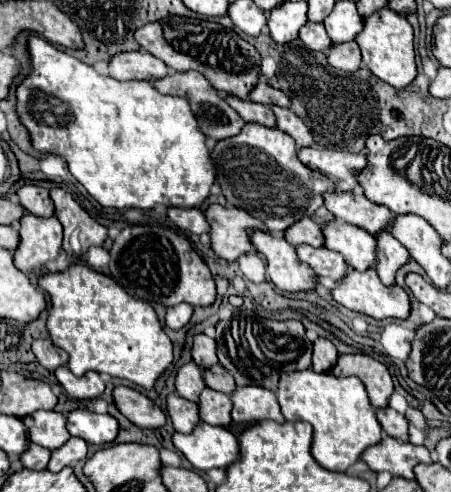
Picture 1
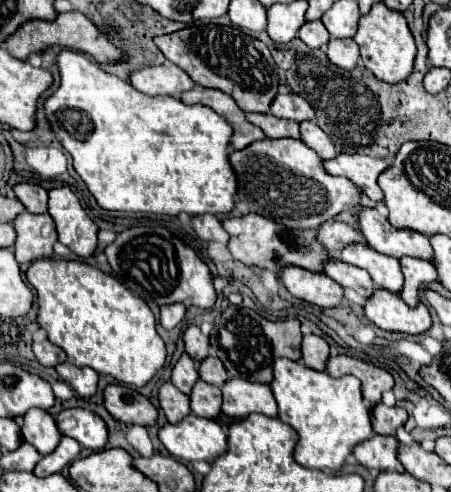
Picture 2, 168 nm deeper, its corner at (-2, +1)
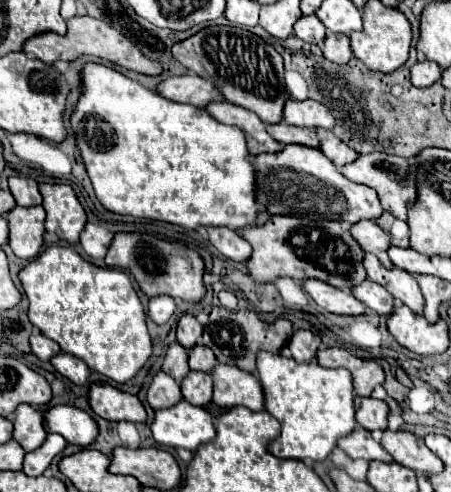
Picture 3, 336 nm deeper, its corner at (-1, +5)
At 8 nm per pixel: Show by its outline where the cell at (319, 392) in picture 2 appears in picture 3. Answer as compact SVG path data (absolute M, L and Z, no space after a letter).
M285 353L257 355L257 377L265 395L265 411L281 423L281 435L269 443L269 453L281 459L323 461L337 439L355 429L353 379L343 367L325 369L319 363L297 363Z

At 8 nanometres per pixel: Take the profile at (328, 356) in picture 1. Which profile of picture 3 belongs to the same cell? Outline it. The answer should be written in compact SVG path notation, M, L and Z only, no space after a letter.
M295 331L287 343L287 351L299 363L311 363L317 355L321 339L311 331Z

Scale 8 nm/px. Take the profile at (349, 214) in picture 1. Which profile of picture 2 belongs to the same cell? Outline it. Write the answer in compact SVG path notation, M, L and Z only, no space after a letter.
M360 207L356 213L358 229L366 237L368 245L384 255L400 259L402 255L412 255L432 261L432 247L426 235L410 229L396 229L386 217L382 217L372 207Z

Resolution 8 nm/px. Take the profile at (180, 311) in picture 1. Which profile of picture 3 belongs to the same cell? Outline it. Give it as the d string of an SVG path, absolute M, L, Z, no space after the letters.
M159 295L159 297L149 299L147 315L151 317L151 321L161 325L161 323L169 321L173 313L175 313L175 301L169 295Z

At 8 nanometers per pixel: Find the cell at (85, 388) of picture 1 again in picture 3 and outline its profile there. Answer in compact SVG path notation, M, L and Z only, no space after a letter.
M59 353L59 355L55 355L53 359L51 359L51 365L63 375L63 377L67 377L71 383L75 383L75 385L83 385L85 381L87 381L87 377L89 377L89 367L81 361L81 359L77 359L77 357L73 357L73 355L69 355L69 353Z

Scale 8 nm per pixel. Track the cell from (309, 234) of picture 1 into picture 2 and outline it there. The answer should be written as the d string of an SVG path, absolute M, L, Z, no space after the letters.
M326 221L316 229L316 239L318 243L322 243L322 247L326 247L328 251L340 251L342 247L346 247L352 241L364 241L362 233L346 223L336 223L336 221Z

